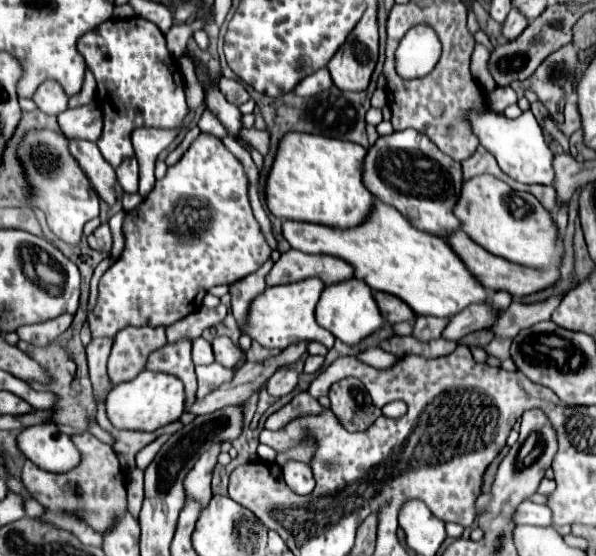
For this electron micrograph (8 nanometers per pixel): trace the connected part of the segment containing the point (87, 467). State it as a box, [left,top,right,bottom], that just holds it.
[22,433,126,533]

